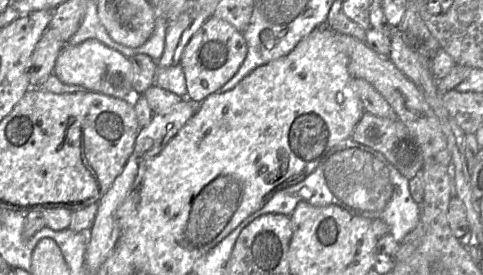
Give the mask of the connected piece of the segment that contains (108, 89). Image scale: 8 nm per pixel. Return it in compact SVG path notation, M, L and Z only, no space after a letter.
M88 39L79 45L66 45L59 53L54 75L65 84L80 85L90 92L124 99L132 91L132 66L130 60L96 39Z

